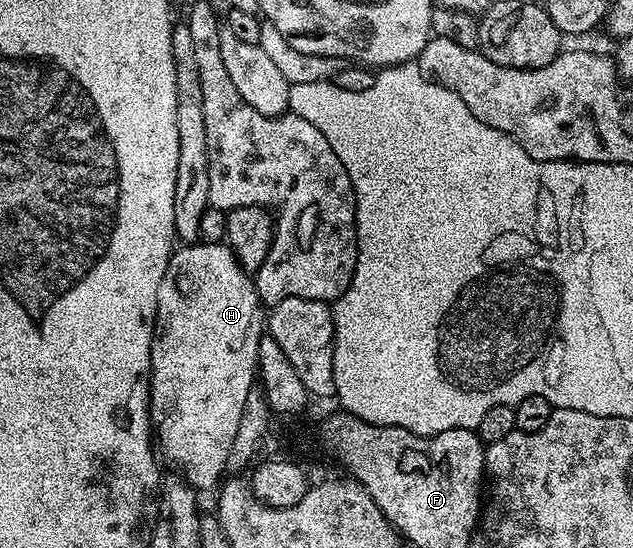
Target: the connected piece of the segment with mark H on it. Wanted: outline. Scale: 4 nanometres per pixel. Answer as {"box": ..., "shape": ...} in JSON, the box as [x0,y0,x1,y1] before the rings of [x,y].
{"box":[150,241,266,489],"shape":[[[199,241],[180,245],[168,256],[166,273],[158,285],[158,301],[154,305],[154,326],[152,328],[152,374],[150,376],[150,410],[153,424],[158,428],[158,451],[170,462],[176,463],[185,483],[197,489],[215,488],[225,476],[230,457],[230,445],[234,445],[234,437],[238,434],[238,421],[242,421],[242,409],[246,409],[246,397],[254,389],[258,376],[256,373],[256,354],[261,335],[266,331],[266,311],[262,306],[253,276],[241,267],[236,255],[224,243],[202,243]]]}

